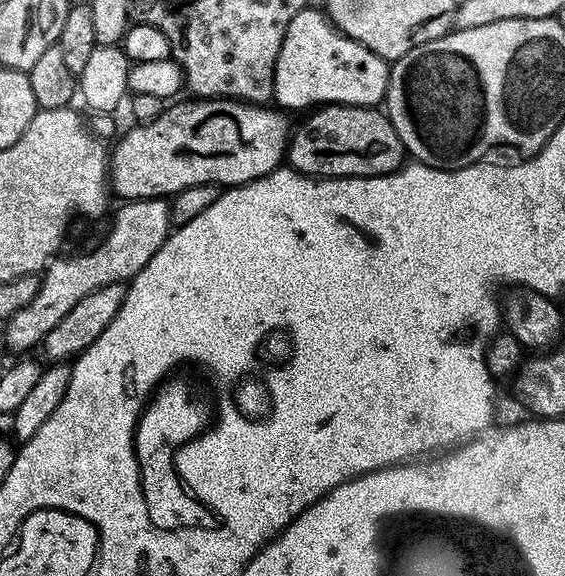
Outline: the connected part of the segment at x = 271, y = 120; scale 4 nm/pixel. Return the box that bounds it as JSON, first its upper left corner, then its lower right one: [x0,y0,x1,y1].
[109,97,293,201]

